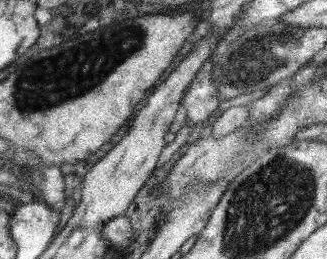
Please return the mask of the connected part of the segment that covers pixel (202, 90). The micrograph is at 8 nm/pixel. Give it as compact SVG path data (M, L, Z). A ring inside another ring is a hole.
M214 56L199 70L195 80L189 84L189 90L185 92L185 98L181 100L180 115L184 116L185 123L197 124L205 120L209 114L213 114L220 106L217 100L217 88L212 80L212 64Z

